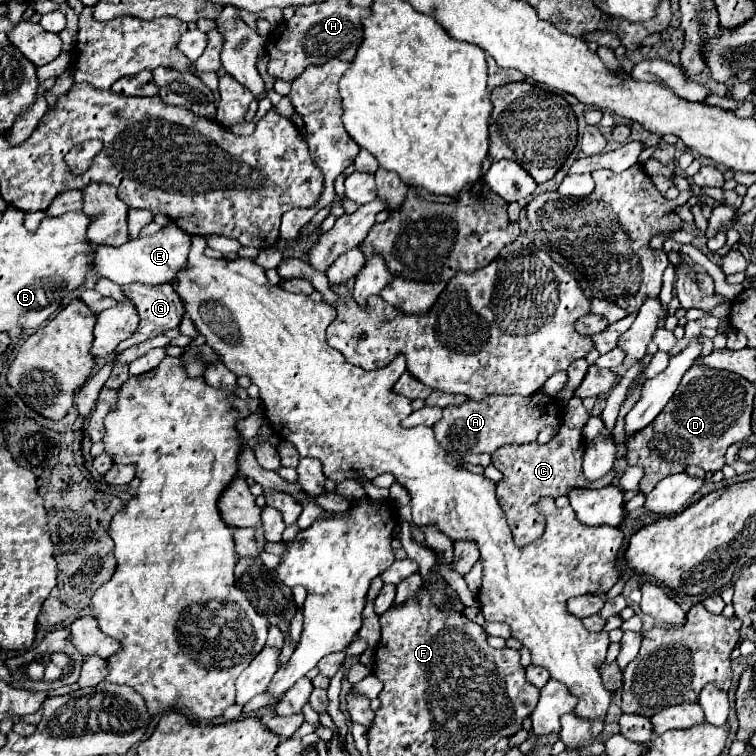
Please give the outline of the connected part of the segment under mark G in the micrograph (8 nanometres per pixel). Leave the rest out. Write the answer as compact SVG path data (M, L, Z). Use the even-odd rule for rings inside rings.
M128 284L122 288L124 292L124 298L130 300L140 316L140 326L136 330L136 334L132 334L132 338L124 340L118 348L116 348L116 354L130 348L130 346L136 346L136 344L142 344L146 340L152 340L160 334L166 334L168 330L172 328L180 328L180 322L182 322L182 316L186 314L184 310L184 302L182 298L178 296L174 284L160 284L160 286L150 286L150 284Z

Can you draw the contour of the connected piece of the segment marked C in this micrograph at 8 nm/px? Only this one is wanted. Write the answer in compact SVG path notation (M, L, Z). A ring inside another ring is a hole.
M572 398L564 410L564 426L548 444L540 446L538 442L530 442L528 446L502 446L492 456L492 464L504 474L504 478L496 484L496 496L504 512L508 514L508 526L514 534L514 542L518 546L526 546L532 540L538 540L544 530L544 518L536 510L536 502L542 496L558 498L568 492L568 488L604 488L612 484L616 472L608 472L600 482L584 482L582 474L582 452L584 452L584 438L582 426L590 414L582 406L580 398Z

